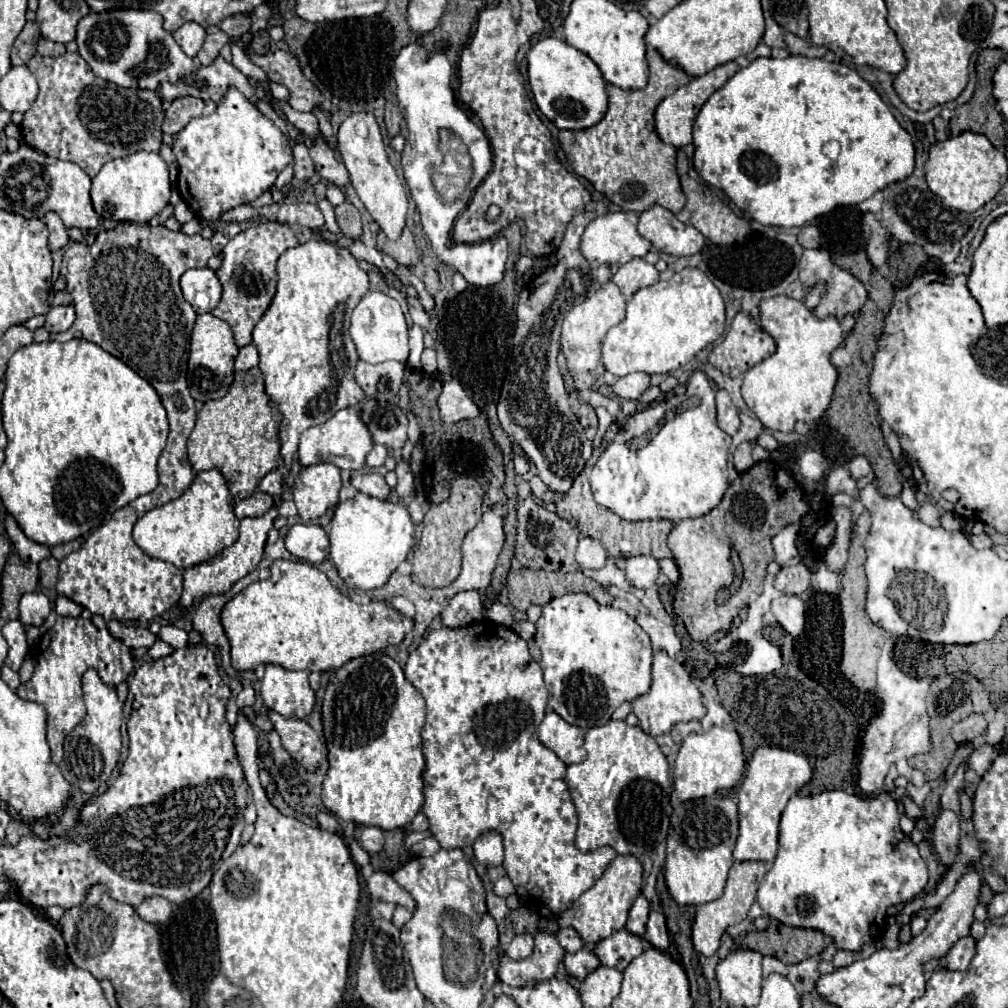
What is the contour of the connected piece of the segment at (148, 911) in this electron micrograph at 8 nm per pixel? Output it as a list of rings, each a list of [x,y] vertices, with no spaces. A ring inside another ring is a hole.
[[[152,896],[152,898],[146,898],[140,906],[136,906],[136,914],[150,922],[150,924],[162,924],[162,922],[168,922],[170,916],[172,916],[172,910],[174,910],[174,904],[168,902],[166,898],[162,896]]]

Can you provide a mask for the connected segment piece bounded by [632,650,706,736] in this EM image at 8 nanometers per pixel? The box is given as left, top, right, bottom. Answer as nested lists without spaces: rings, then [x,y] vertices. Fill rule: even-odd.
[[[658,650],[652,662],[652,688],[632,700],[632,712],[638,716],[640,726],[646,734],[658,736],[670,732],[676,722],[700,720],[706,714],[706,708],[702,706],[700,692],[692,684],[690,674],[684,670],[684,666],[678,660],[670,658],[664,650]]]

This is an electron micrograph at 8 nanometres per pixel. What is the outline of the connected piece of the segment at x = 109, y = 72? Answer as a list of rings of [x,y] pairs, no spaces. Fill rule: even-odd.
[[[108,10],[90,12],[76,26],[78,54],[88,62],[92,72],[122,88],[156,90],[160,82],[176,82],[180,76],[196,70],[172,34],[162,28],[162,16],[152,10]]]

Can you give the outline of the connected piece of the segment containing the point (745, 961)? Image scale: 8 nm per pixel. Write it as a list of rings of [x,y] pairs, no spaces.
[[[754,950],[730,952],[718,962],[716,980],[728,1006],[756,1006],[762,986],[762,954]]]

